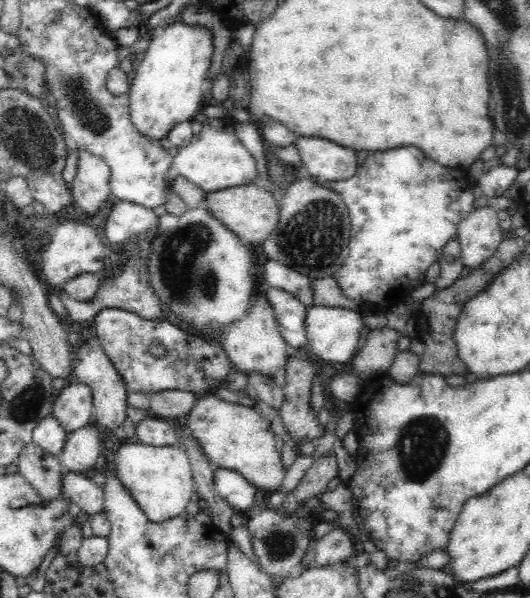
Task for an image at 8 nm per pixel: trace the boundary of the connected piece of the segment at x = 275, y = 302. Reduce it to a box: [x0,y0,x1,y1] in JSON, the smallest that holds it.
[264,286,308,349]

